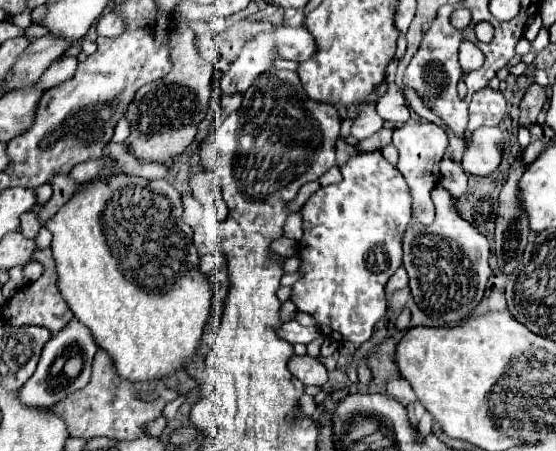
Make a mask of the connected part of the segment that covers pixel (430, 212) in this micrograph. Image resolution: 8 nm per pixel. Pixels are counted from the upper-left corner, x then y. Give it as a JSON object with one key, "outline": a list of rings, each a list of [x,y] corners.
{"outline":[[[417,123],[417,125],[403,125],[393,133],[393,145],[399,149],[399,163],[397,169],[405,177],[411,199],[413,199],[413,221],[427,227],[435,219],[435,207],[431,201],[431,191],[439,183],[439,163],[449,147],[449,137],[445,129],[437,123]]]}

